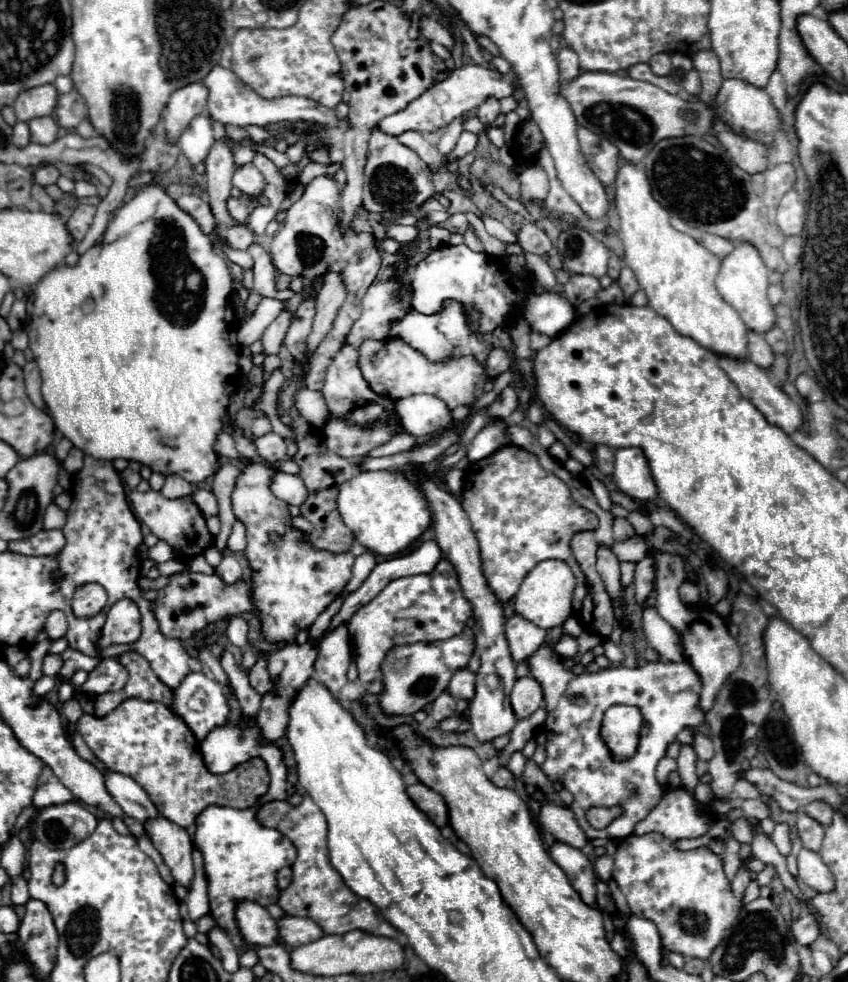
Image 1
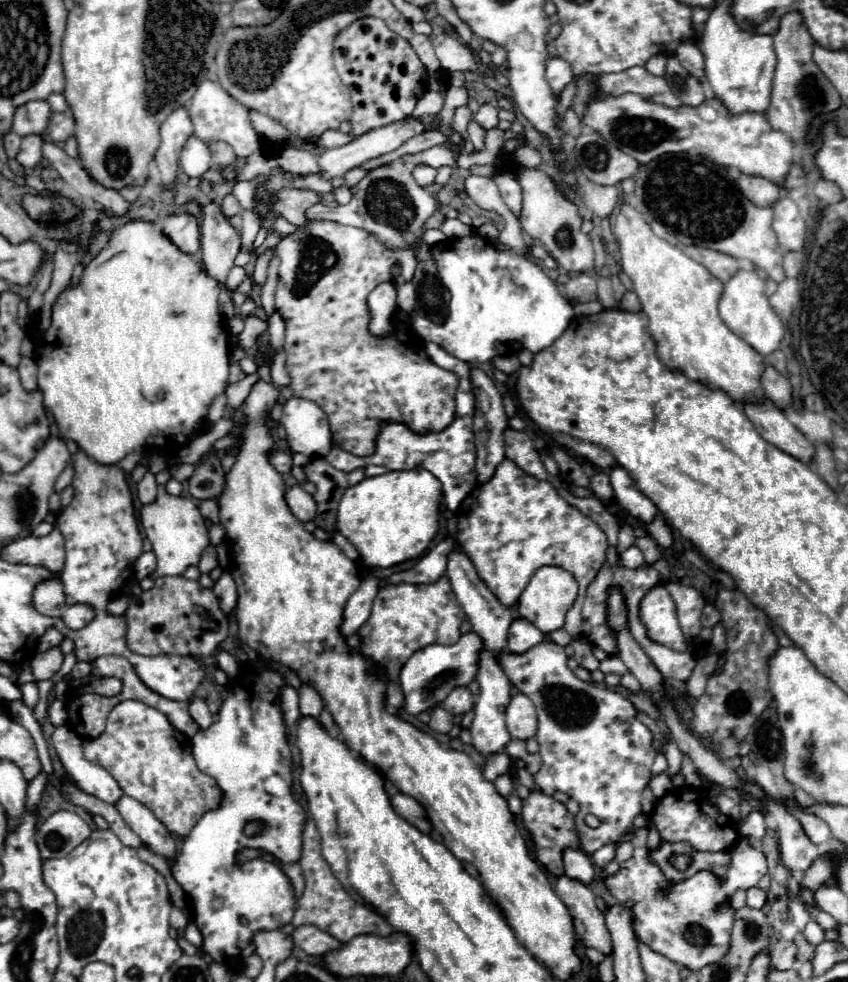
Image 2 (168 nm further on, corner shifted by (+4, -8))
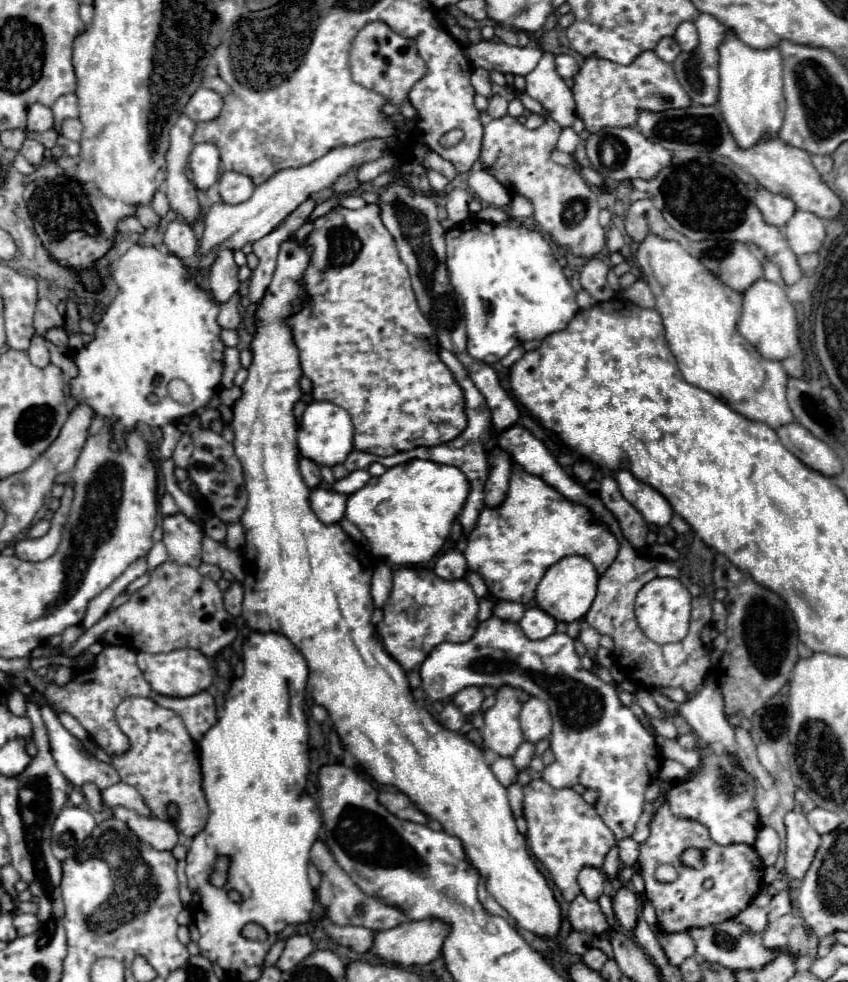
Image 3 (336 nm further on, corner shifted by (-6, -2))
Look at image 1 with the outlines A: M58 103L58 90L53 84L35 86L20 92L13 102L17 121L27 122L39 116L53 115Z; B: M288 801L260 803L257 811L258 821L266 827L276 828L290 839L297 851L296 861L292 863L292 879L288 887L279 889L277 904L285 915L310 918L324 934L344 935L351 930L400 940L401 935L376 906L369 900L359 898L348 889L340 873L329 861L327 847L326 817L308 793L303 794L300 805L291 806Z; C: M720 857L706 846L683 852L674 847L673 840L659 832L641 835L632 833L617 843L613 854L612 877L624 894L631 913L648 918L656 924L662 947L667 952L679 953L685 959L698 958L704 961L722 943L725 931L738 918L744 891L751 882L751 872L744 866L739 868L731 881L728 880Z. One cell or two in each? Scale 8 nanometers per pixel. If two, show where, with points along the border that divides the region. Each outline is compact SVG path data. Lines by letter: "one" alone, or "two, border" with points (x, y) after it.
A: one
B: one
C: one

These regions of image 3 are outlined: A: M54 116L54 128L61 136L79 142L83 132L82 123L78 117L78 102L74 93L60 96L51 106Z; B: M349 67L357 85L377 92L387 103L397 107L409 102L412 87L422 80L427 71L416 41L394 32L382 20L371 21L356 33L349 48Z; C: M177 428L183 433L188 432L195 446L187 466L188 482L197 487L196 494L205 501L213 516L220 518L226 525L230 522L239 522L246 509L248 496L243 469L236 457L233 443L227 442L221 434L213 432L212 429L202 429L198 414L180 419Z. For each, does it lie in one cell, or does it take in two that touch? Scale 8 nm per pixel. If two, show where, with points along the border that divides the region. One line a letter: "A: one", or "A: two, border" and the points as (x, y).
A: two, border (78, 118), (66, 118), (58, 126), (59, 130)
B: one
C: one

